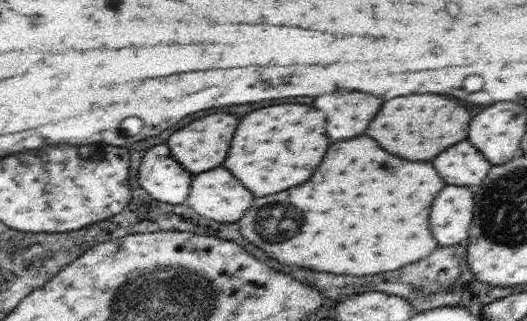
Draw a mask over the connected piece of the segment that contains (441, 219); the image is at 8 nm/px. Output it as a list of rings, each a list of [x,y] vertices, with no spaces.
[[[446,185],[434,199],[430,213],[430,229],[438,245],[448,247],[468,239],[472,225],[472,191],[466,187]]]

